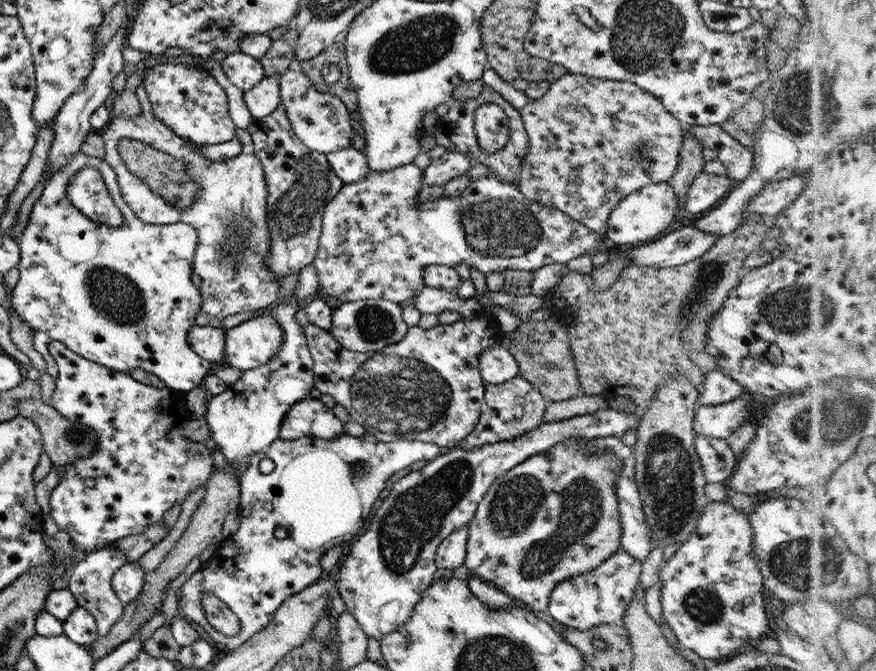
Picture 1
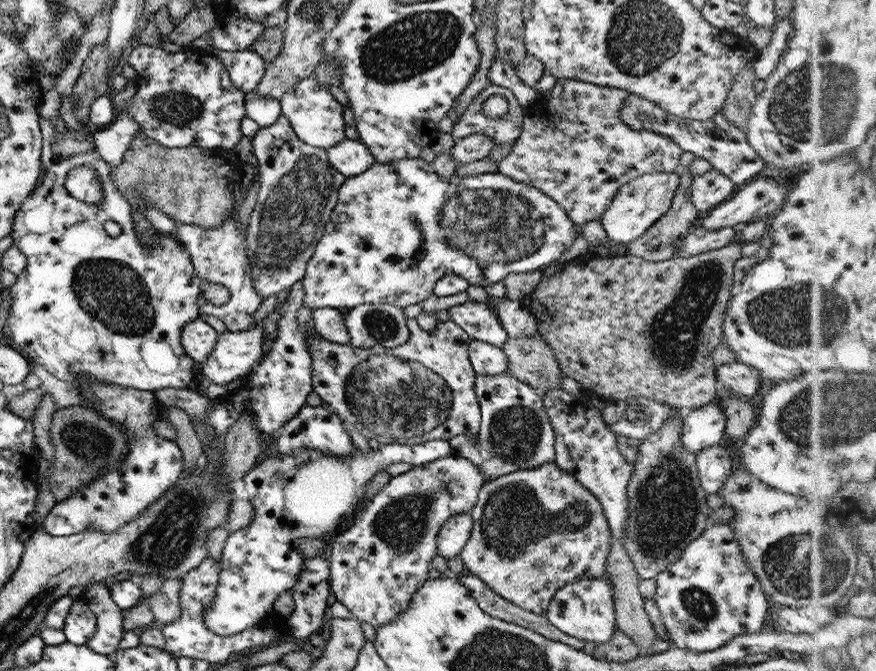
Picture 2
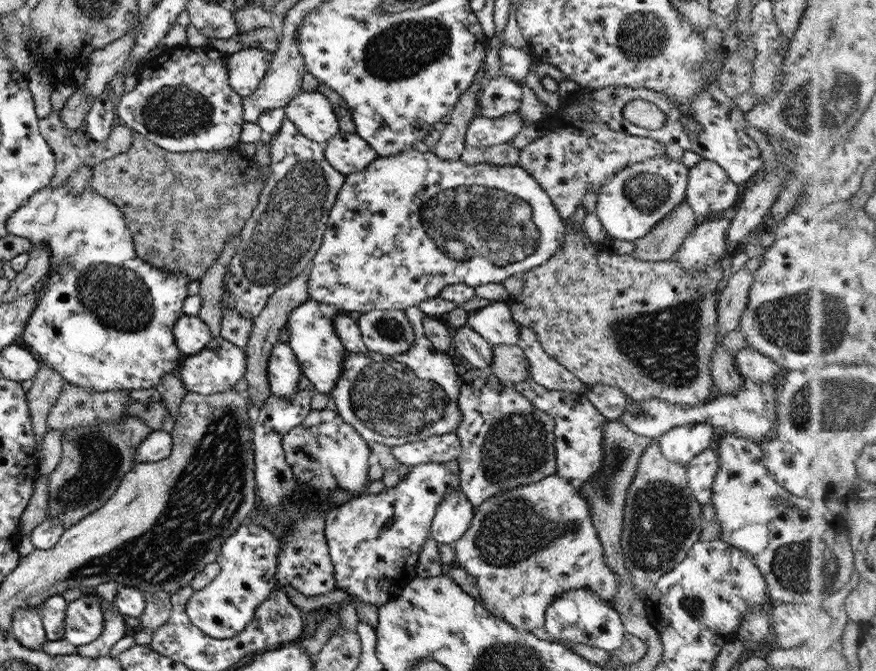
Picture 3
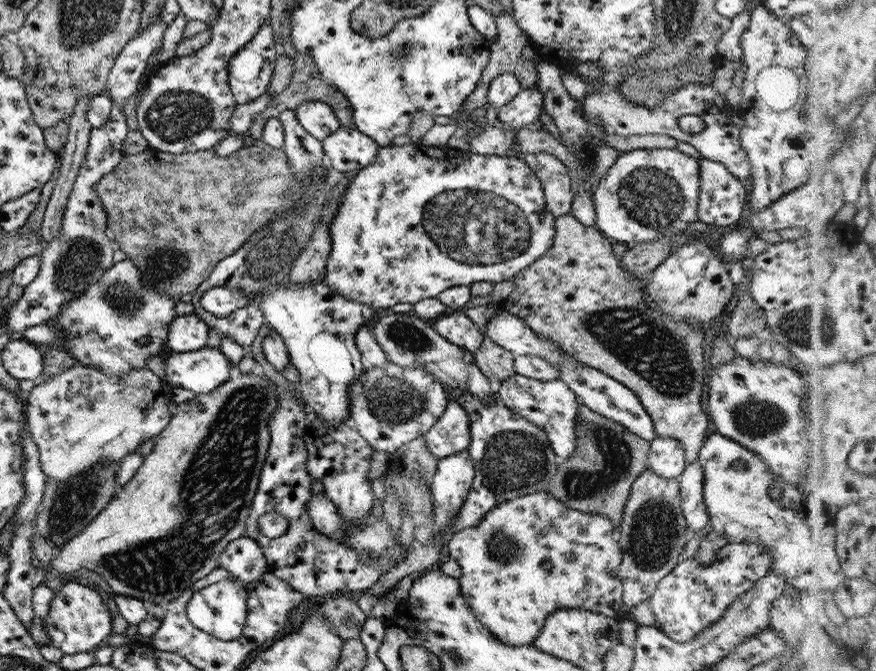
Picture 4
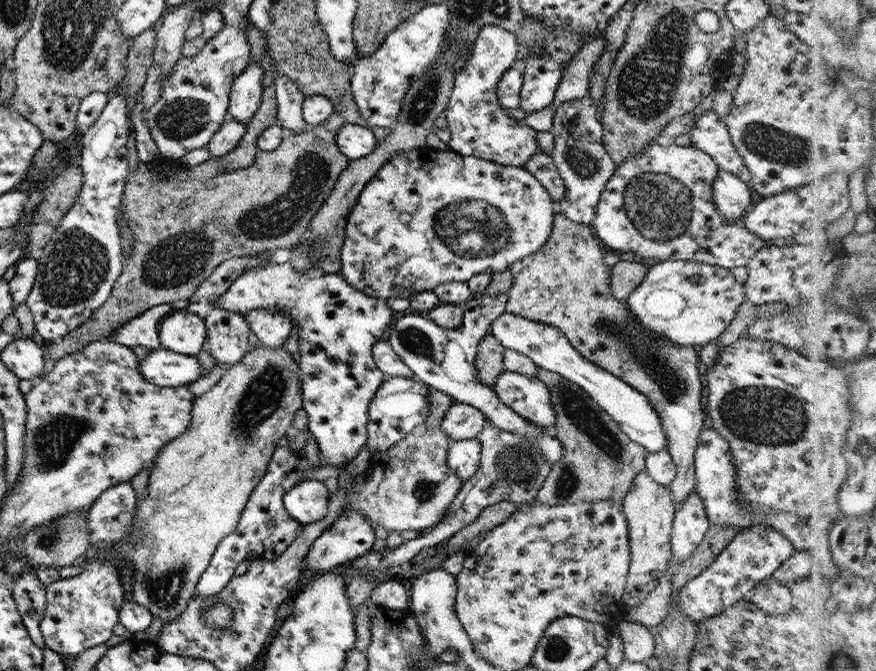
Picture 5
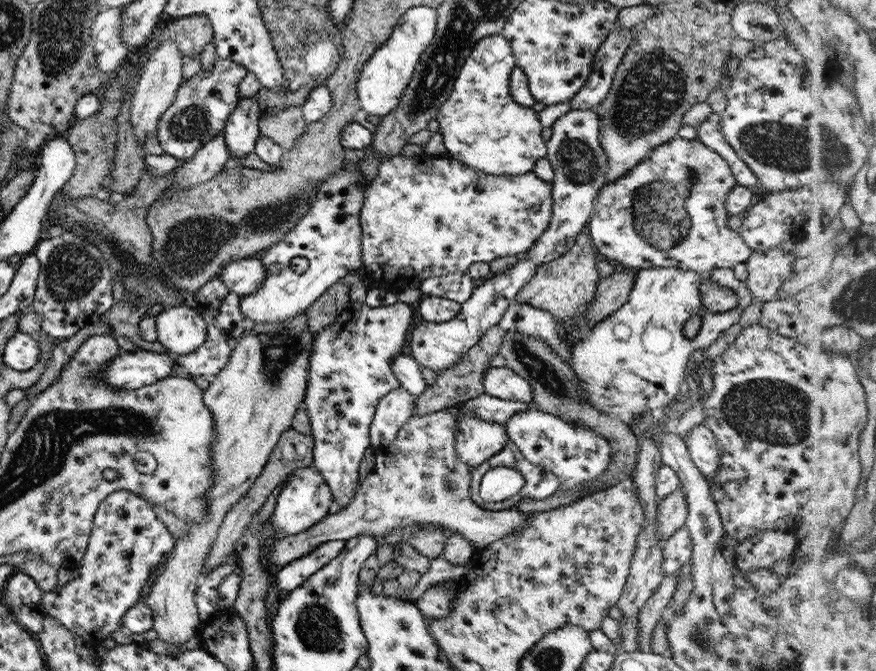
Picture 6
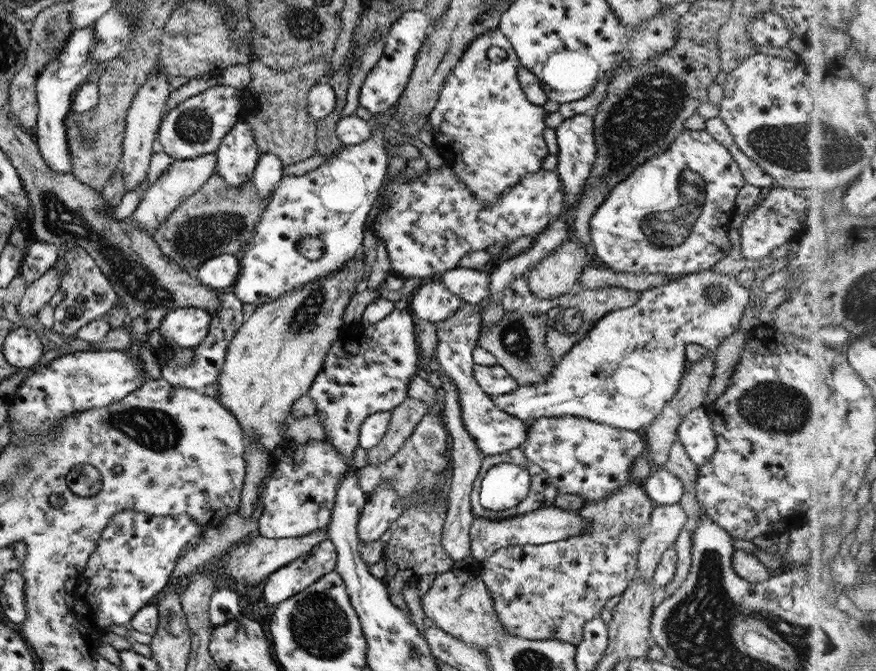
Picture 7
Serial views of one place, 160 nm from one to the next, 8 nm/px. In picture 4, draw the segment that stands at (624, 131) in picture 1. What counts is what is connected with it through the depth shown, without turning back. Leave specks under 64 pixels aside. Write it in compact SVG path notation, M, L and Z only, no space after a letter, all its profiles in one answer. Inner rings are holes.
M543 152L525 155L523 162L533 171L539 180L545 199L545 208L554 216L570 212L572 192L568 172L562 163Z

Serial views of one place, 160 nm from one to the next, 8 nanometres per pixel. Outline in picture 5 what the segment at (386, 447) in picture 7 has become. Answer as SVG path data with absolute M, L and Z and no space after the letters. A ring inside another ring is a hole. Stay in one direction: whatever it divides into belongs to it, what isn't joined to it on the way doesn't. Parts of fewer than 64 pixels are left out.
M490 332L478 342L474 360L477 378L487 386L492 386L503 371L502 356L504 348L493 338Z

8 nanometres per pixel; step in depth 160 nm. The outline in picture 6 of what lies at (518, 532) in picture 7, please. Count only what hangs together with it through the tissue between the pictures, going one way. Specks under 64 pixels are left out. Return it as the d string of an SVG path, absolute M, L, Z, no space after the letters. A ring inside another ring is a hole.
M446 410L411 415L407 422L399 427L395 438L383 449L379 461L359 482L350 503L340 511L325 515L307 530L294 535L281 535L279 541L273 543L267 562L273 566L285 566L325 541L345 541L358 534L373 534L381 539L386 533L398 530L406 532L417 525L436 525L446 532L458 532L460 536L474 543L475 552L483 550L491 541L520 529L526 523L528 514L512 508L502 511L483 510L468 496L468 486L471 482L469 467L457 458L454 449L456 421Z

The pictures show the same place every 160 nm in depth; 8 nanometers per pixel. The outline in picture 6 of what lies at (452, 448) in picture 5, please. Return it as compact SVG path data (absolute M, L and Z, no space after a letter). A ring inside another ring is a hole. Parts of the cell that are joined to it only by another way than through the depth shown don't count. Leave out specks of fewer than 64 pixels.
M468 412L457 418L454 449L457 458L468 467L479 466L492 454L498 453L509 441L499 422L485 422Z

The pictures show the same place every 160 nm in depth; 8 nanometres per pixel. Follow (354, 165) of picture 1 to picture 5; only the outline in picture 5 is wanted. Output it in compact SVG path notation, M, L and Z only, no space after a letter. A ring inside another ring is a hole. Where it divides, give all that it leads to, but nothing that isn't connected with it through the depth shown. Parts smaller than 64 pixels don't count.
M345 123L337 130L335 145L348 161L358 160L375 149L375 138L367 127Z

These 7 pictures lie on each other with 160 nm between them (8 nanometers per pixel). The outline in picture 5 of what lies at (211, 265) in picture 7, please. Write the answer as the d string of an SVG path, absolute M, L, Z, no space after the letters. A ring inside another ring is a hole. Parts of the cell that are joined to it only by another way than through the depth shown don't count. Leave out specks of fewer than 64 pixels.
M265 262L262 266L254 266L253 268L248 268L244 270L229 286L228 289L221 293L212 304L214 308L219 310L228 310L228 312L243 314L249 312L254 308L264 308L265 310L284 310L288 314L288 318L292 324L292 330L298 332L298 360L297 364L299 367L299 382L301 386L300 398L301 398L301 411L306 412L307 416L307 428L311 432L315 442L318 446L318 452L321 454L319 457L321 460L321 465L329 465L344 468L353 457L356 456L359 450L365 448L366 441L366 430L365 423L367 422L367 407L371 398L376 394L376 388L381 386L383 380L387 378L381 370L379 370L375 363L373 362L371 356L371 347L376 340L383 340L383 336L386 332L386 328L391 324L391 313L392 310L387 306L387 303L384 299L373 298L371 296L365 296L360 292L357 292L352 286L349 286L347 282L344 281L344 278L338 274L325 274L325 275L314 275L314 276L305 276L301 273L298 273L296 270L293 270L293 267L285 262L284 264L269 264Z

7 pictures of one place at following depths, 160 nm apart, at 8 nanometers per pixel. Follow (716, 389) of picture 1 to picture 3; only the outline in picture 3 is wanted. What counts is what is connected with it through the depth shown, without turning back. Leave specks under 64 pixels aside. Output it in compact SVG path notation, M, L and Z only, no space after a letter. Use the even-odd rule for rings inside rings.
M751 346L742 348L734 355L734 365L739 376L748 382L769 380L781 368L770 358L759 354Z

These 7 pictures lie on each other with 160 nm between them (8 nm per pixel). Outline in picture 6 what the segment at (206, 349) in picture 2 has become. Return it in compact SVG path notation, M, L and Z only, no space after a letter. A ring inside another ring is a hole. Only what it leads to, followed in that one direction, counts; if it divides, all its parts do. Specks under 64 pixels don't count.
M186 304L165 307L154 319L156 340L169 354L193 352L205 340L205 321Z

